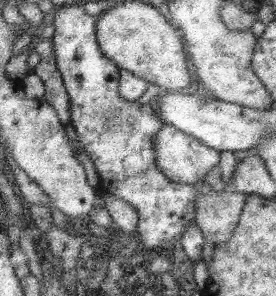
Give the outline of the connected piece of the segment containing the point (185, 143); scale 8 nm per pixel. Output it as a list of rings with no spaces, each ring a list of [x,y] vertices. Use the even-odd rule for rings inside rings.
[[[163,124],[154,137],[154,155],[157,166],[171,180],[193,186],[201,184],[205,175],[217,168],[220,153],[199,143],[193,135],[187,135],[175,126]]]

